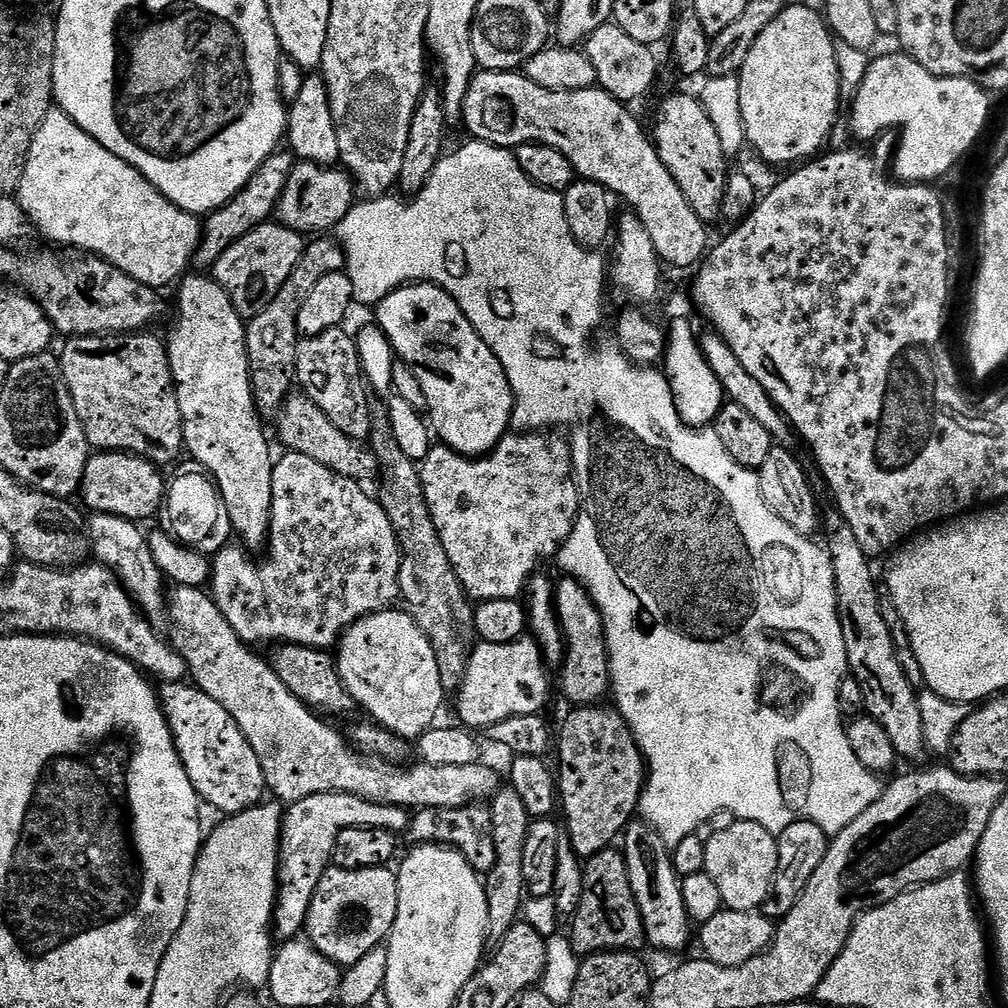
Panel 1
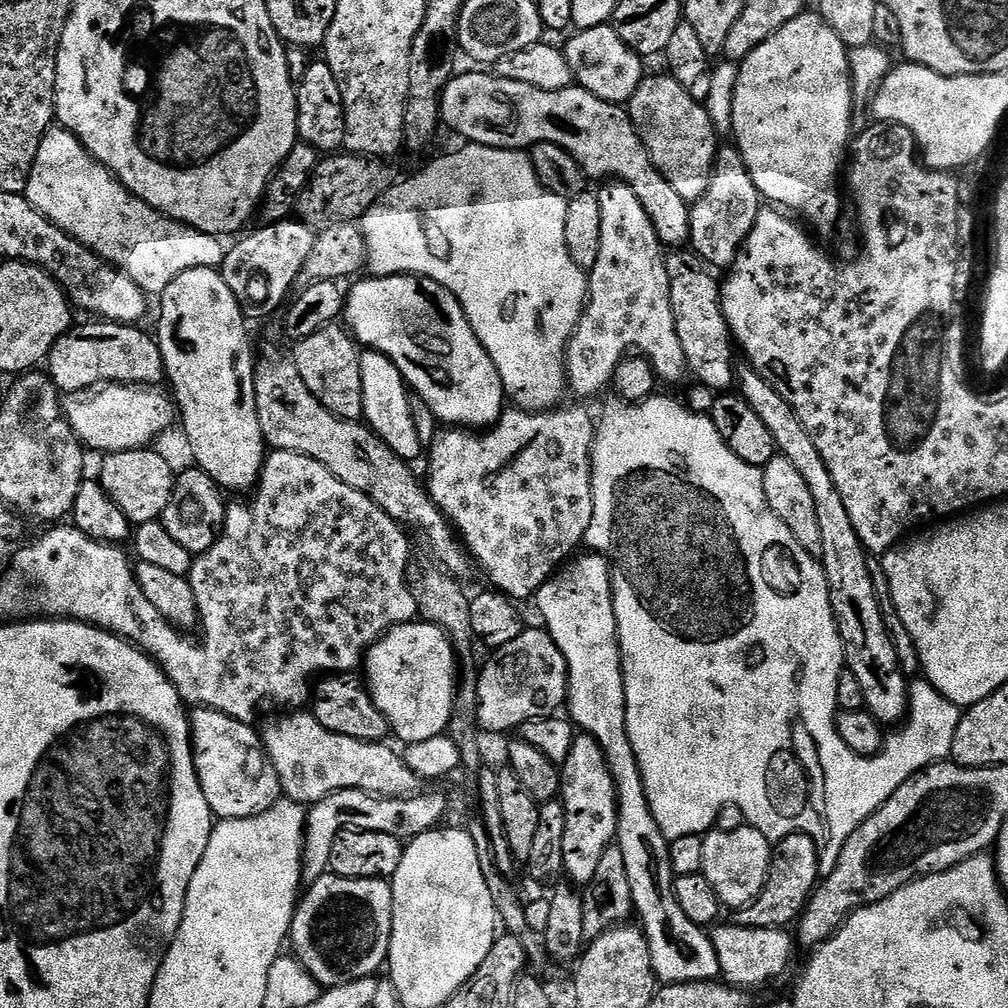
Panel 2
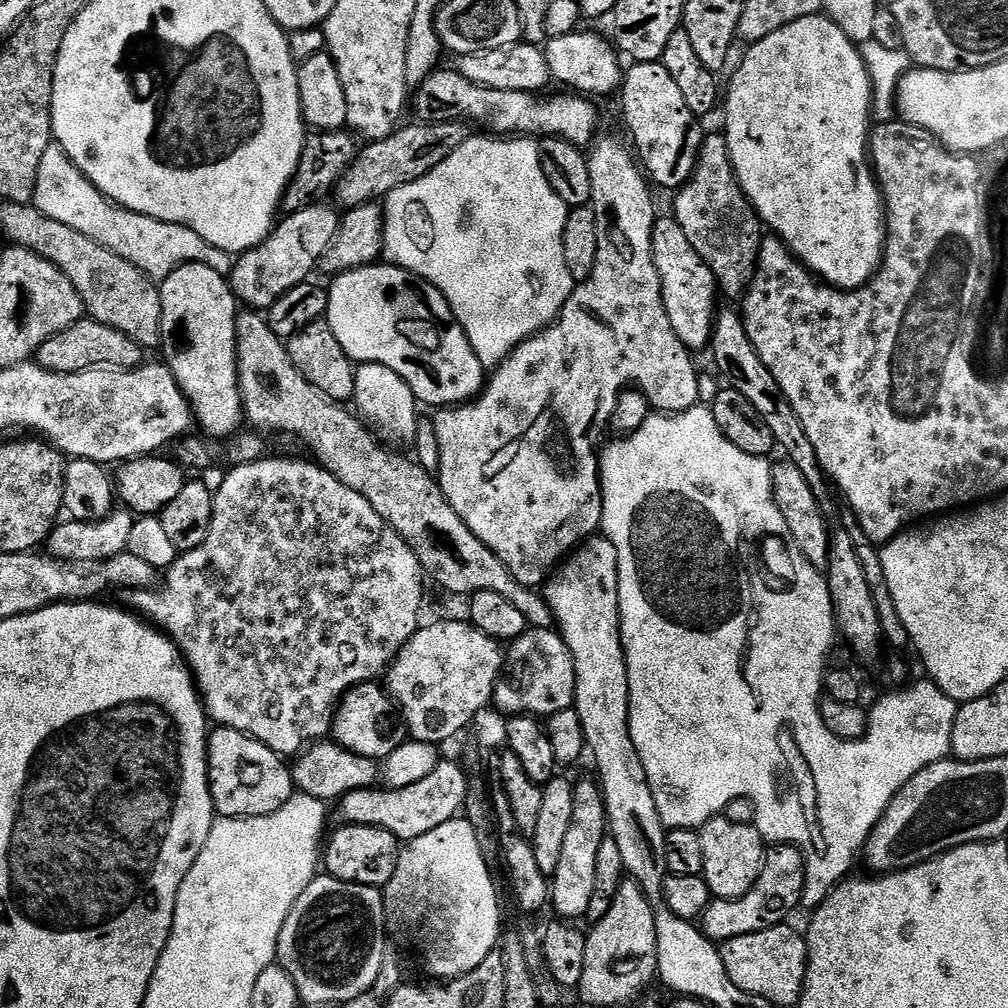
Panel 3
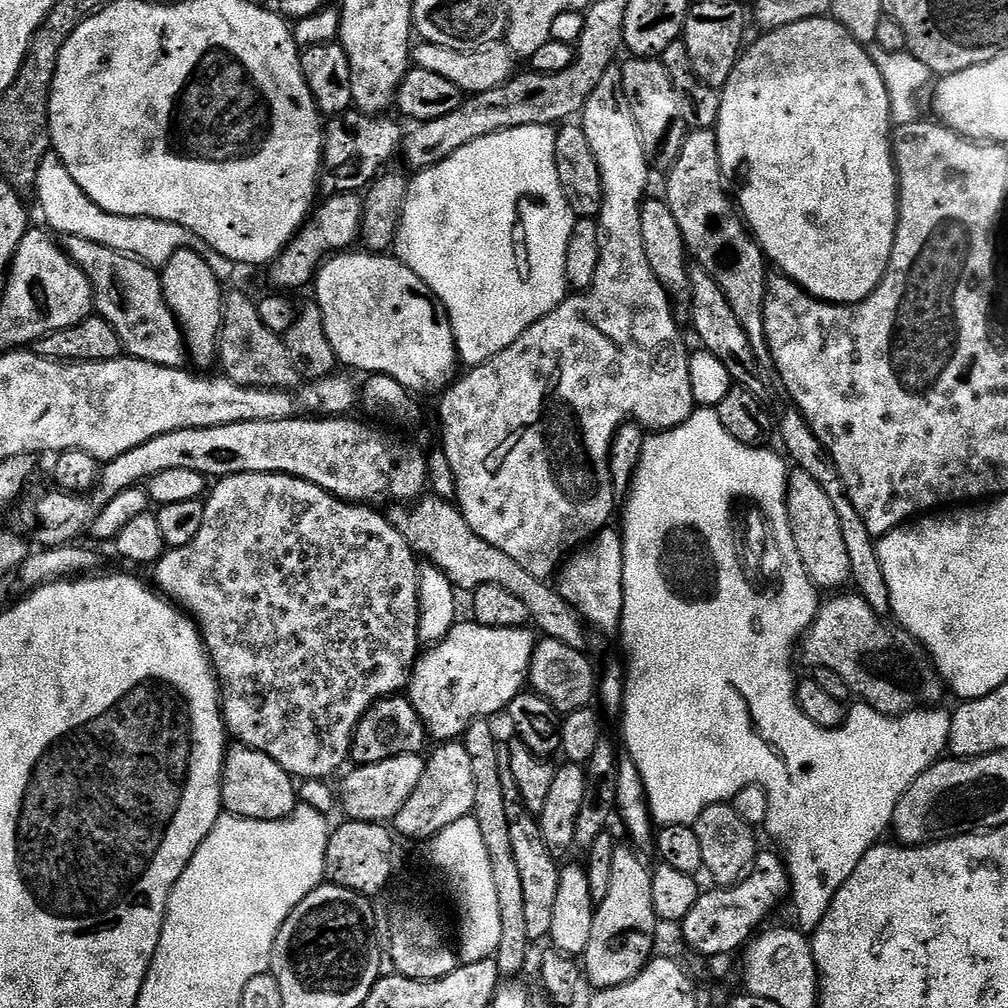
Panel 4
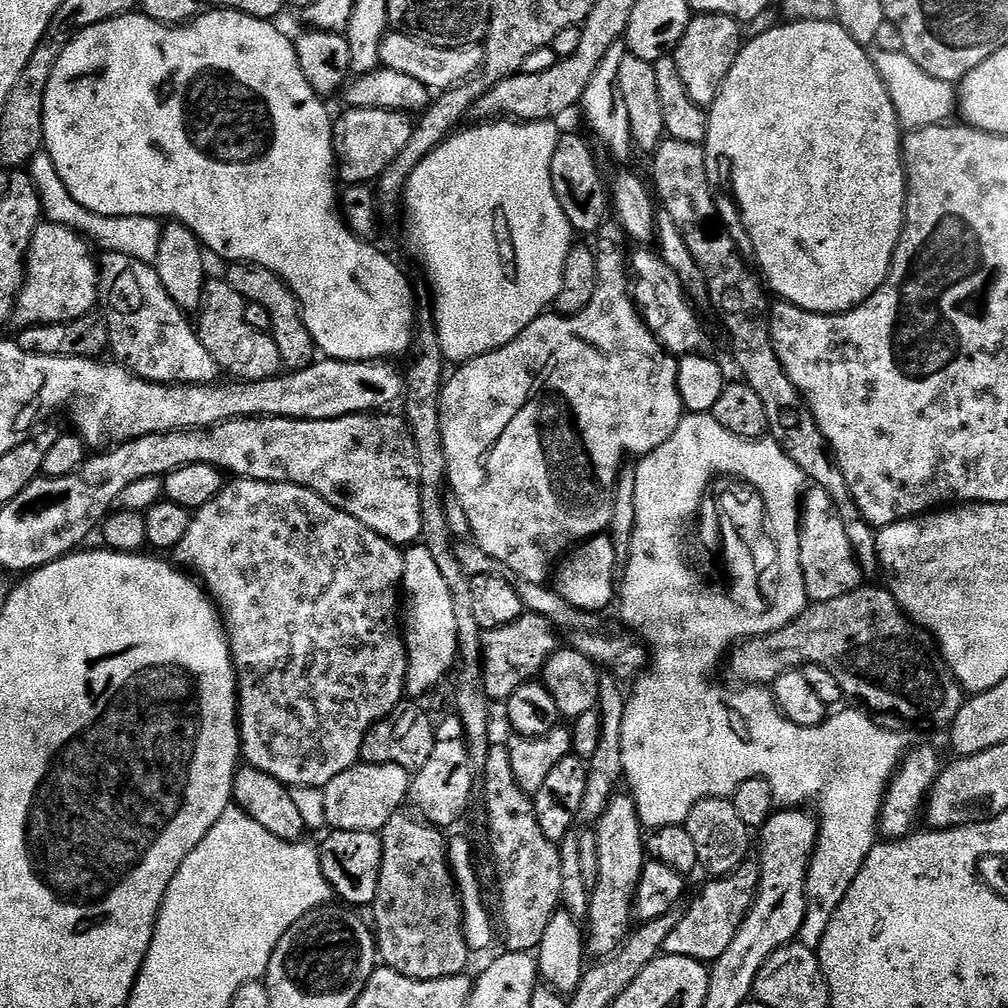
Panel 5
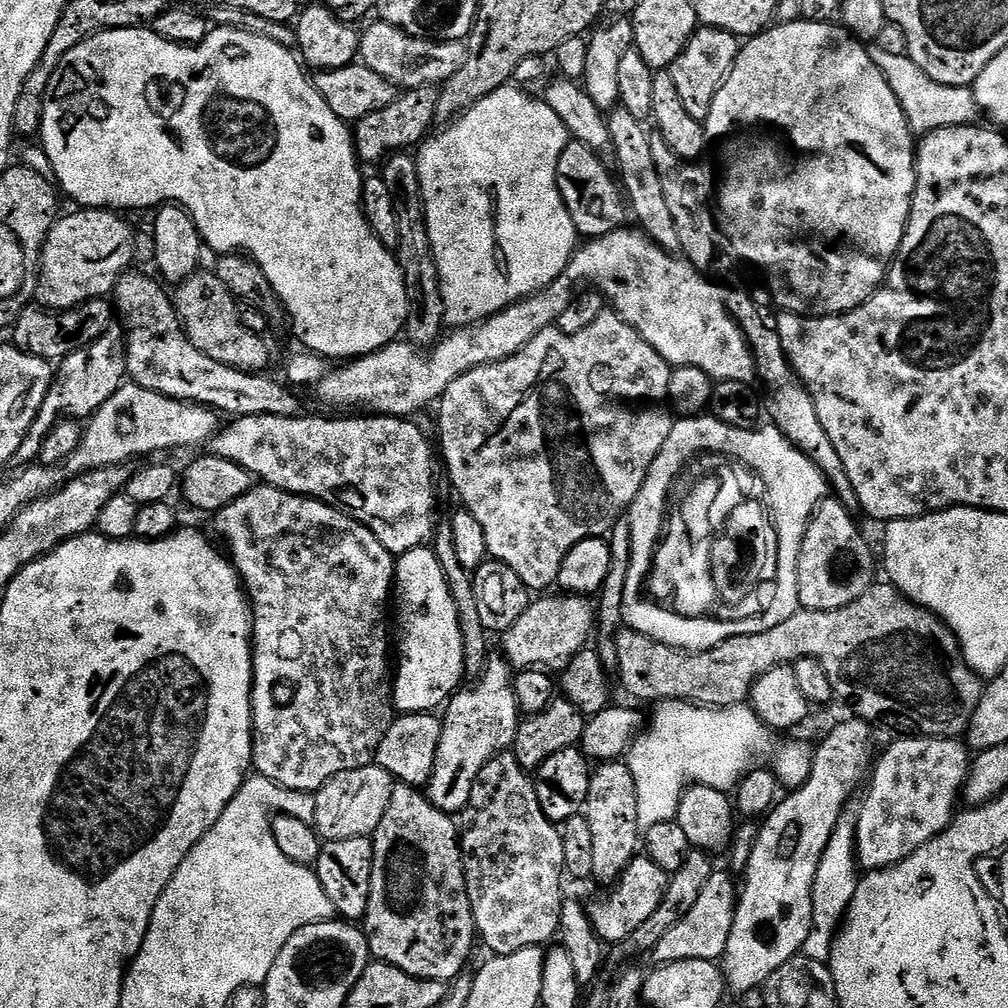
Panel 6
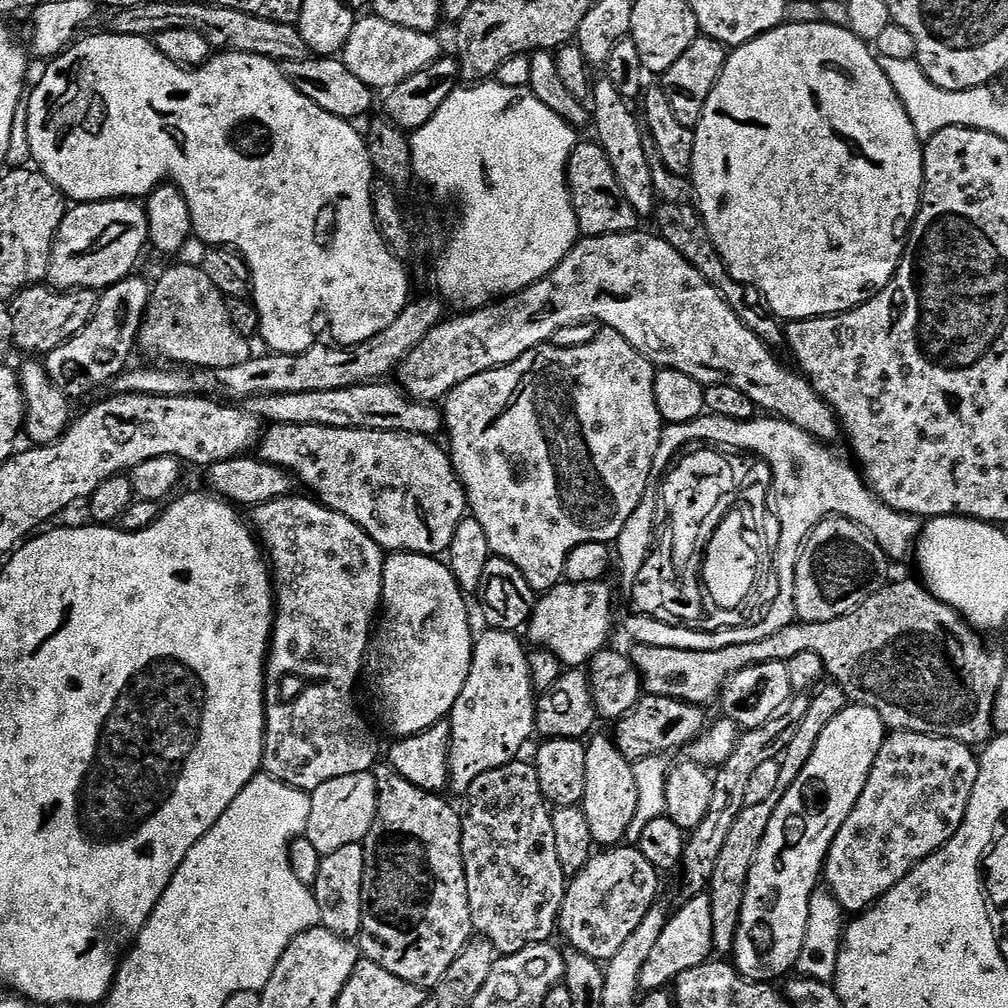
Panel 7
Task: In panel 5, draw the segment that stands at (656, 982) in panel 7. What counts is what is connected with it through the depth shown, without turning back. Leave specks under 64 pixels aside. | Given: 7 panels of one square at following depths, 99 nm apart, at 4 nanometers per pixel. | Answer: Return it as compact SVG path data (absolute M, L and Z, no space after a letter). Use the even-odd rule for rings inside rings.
M745 862L729 876L718 876L707 882L709 884L693 898L692 905L683 909L678 926L674 926L670 938L666 938L664 952L667 955L711 962L726 954L726 946L734 942L738 926L742 926L746 914L756 900L756 891L760 886L760 865L756 862Z

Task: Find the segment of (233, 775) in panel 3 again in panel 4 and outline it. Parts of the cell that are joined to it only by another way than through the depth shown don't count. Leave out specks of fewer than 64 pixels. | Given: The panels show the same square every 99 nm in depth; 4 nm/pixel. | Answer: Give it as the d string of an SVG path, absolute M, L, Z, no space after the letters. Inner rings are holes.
M229 747L224 754L224 769L220 775L220 803L230 816L247 820L285 820L298 807L294 777L274 758L253 748Z

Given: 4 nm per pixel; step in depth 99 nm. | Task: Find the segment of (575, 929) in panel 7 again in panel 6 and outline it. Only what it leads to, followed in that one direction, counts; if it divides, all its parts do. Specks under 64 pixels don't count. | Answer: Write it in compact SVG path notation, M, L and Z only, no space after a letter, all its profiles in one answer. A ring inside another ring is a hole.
M637 854L630 866L621 872L620 879L611 885L609 892L612 893L587 905L590 922L605 945L615 946L630 938L630 934L634 934L634 930L638 930L638 926L642 926L642 922L646 922L646 918L658 910L658 906L662 906L669 875L646 854Z

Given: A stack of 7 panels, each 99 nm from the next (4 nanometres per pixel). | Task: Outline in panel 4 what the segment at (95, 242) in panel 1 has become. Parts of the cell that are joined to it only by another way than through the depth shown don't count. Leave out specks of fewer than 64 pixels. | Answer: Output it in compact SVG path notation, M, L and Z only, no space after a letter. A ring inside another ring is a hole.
M48 151L46 158L42 158L42 166L38 166L34 195L40 203L40 212L44 215L43 223L61 237L87 238L90 242L98 242L98 246L110 246L110 250L118 250L157 270L163 269L164 264L170 262L170 258L178 250L189 248L202 258L202 262L206 262L206 266L210 266L210 270L214 270L214 278L221 282L234 279L238 272L238 266L230 258L226 258L226 254L218 254L218 250L206 246L206 242L202 242L190 230L174 222L141 216L115 216L102 210L84 193L82 186L78 186L78 182L70 178L70 170L66 170L55 151Z

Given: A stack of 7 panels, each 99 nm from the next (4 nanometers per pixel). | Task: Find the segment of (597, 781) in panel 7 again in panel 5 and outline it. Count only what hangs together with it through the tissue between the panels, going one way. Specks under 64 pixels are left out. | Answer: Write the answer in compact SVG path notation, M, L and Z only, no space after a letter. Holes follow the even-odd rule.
M631 795L613 796L606 814L594 825L598 838L598 882L590 889L590 910L586 921L586 948L593 957L610 954L634 927L636 887L646 863L646 829L638 818Z

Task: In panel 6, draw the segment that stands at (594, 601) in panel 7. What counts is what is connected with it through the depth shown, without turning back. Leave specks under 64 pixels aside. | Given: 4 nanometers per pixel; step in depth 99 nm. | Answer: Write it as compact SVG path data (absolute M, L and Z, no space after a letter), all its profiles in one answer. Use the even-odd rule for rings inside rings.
M552 594L541 595L544 596L541 600L533 599L526 614L522 614L522 618L518 618L518 622L514 622L514 626L503 633L502 652L513 669L541 668L559 674L581 650L589 647L593 639L597 627L597 609L589 597L548 595Z

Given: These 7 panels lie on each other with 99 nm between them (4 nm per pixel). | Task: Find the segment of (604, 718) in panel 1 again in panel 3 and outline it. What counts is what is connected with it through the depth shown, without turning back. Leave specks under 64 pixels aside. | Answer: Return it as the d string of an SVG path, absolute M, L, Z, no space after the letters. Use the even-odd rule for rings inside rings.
M595 779L575 781L574 790L574 818L570 818L570 830L566 833L562 845L562 855L558 861L558 870L550 878L550 908L556 911L557 917L563 918L568 922L579 921L587 917L590 898L594 896L594 881L596 879L598 867L598 846L606 838L606 829L608 826L608 815L604 809L604 796L600 793L600 785Z

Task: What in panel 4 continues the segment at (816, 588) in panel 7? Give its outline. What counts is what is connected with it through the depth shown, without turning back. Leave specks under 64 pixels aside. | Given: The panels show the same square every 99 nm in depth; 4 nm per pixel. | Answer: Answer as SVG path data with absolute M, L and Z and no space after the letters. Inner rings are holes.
M796 468L788 473L788 493L786 494L786 510L788 511L788 521L790 522L790 530L794 534L794 546L798 546L798 554L802 558L804 568L808 572L808 576L817 589L836 588L832 590L840 590L845 583L846 585L852 579L852 571L850 570L850 554L846 551L846 541L842 539L842 526L838 526L838 514L834 511L834 506L830 503L830 497L826 494L826 490L822 490L822 486L818 486L818 482L814 482L814 478L810 478L810 474L806 474L806 470Z

